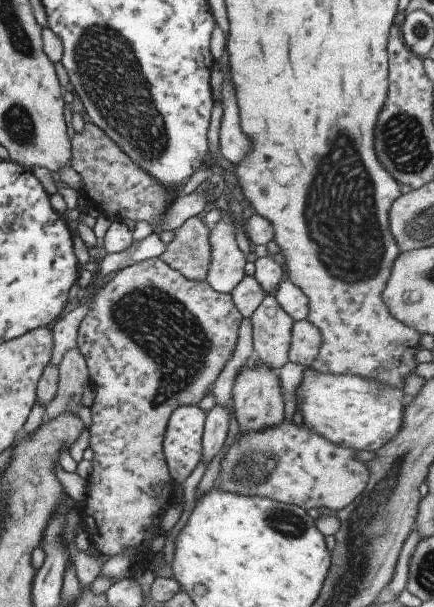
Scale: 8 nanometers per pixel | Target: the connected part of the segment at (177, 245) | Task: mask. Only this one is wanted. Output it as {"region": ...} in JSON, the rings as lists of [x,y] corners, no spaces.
{"region":[[[192,216],[178,223],[173,238],[164,252],[158,256],[160,262],[172,268],[186,280],[206,282],[210,264],[210,228],[202,223],[202,216]]]}

